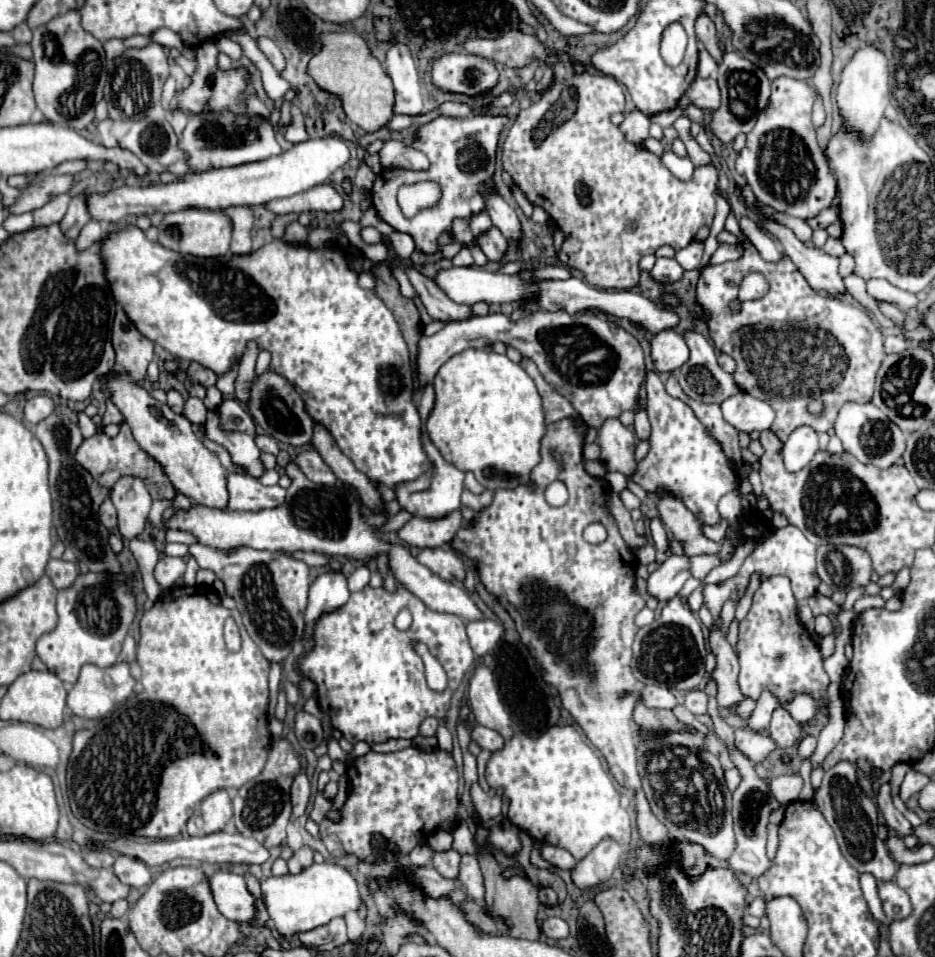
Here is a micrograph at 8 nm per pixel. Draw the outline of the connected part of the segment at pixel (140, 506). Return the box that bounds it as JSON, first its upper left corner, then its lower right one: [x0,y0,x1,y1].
[110,476,152,540]

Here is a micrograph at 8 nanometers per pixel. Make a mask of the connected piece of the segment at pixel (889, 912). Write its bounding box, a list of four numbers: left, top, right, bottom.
[878,882,912,920]

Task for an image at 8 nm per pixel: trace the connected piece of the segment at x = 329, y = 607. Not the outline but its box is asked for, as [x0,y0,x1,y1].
[304,572,350,650]

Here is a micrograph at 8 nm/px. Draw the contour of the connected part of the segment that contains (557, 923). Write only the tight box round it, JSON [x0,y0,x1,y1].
[540,918,568,940]

